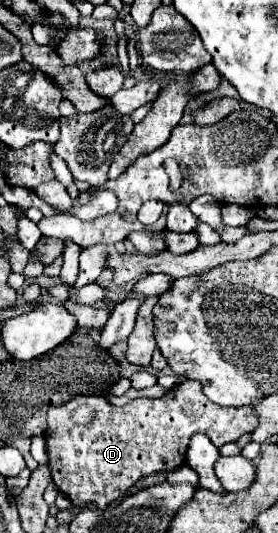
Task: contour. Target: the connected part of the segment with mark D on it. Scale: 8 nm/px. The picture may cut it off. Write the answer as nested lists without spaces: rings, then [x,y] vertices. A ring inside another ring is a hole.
[[[185,380],[179,386],[171,388],[161,398],[135,398],[121,408],[113,406],[103,396],[79,396],[63,406],[49,408],[47,424],[49,426],[45,432],[45,442],[47,442],[49,468],[55,486],[77,506],[85,506],[87,502],[97,502],[99,508],[105,508],[109,502],[123,498],[125,492],[139,478],[151,472],[165,472],[165,470],[169,472],[185,464],[185,452],[193,432],[205,432],[211,438],[211,442],[219,448],[227,442],[235,442],[243,434],[249,434],[257,426],[257,416],[251,408],[225,408],[213,404],[201,392],[199,382]]]

